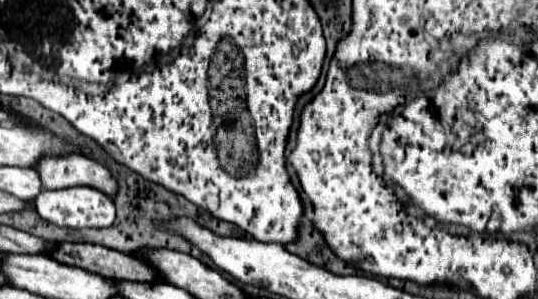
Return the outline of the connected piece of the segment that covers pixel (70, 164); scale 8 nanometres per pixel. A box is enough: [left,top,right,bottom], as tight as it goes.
[36,155,118,199]

